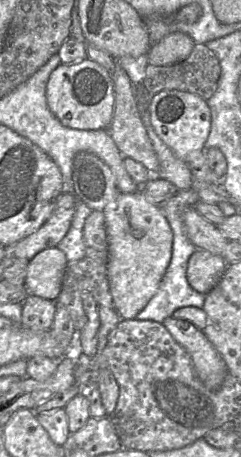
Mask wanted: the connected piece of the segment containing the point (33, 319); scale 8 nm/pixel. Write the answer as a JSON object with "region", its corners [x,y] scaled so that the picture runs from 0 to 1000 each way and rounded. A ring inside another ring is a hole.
{"region":[[[149,646],[95,661],[87,709],[133,724],[199,724],[220,711],[232,663]]]}

